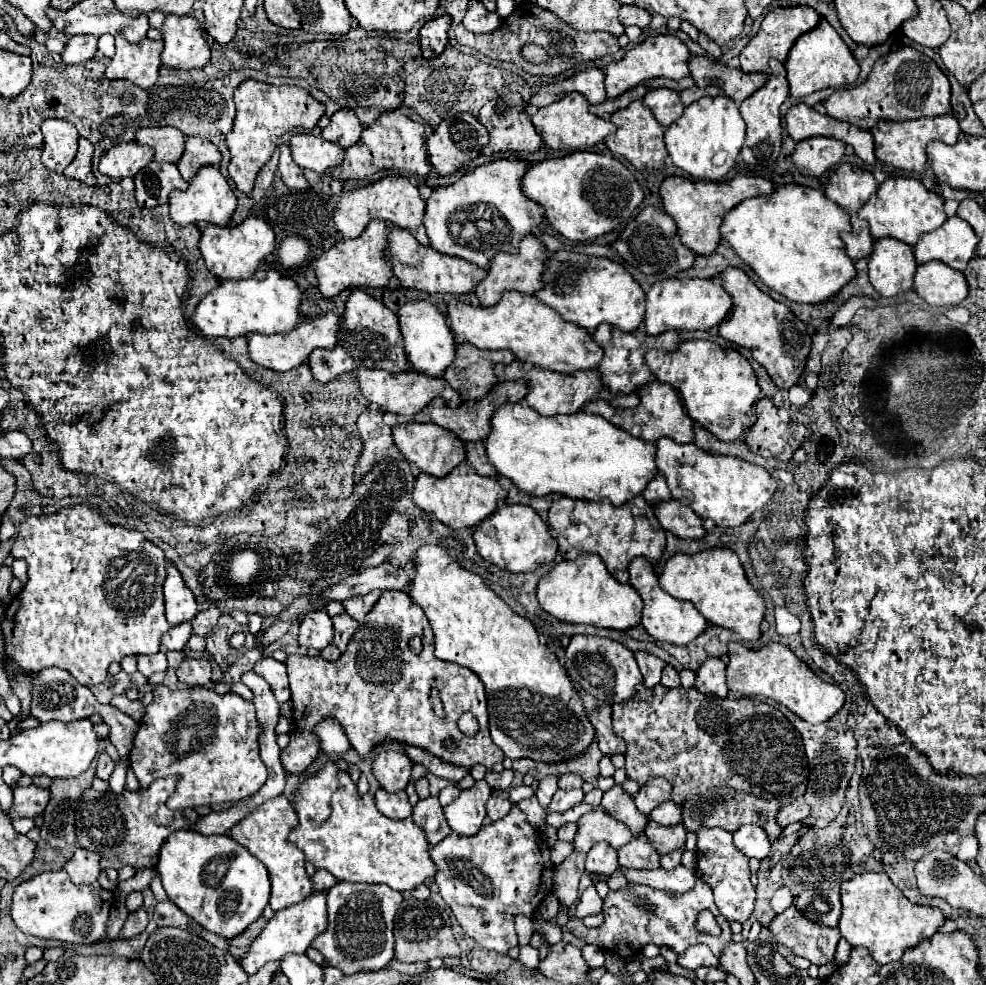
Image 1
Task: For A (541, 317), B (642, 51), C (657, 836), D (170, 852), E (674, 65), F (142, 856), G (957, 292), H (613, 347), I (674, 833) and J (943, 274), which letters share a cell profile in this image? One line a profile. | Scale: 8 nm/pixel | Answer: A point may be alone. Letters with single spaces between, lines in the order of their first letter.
A
B E
C I
D
F
G J
H

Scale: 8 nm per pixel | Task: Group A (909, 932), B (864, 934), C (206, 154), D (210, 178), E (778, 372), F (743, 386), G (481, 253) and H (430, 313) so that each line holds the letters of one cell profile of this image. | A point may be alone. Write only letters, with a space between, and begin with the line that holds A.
A B
C
D
E
F
G
H

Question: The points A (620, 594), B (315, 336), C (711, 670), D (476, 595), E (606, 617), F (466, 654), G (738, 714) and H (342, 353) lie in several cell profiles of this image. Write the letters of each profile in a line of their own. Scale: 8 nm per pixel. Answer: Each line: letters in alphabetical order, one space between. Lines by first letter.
A E
B
C
D F
G
H

